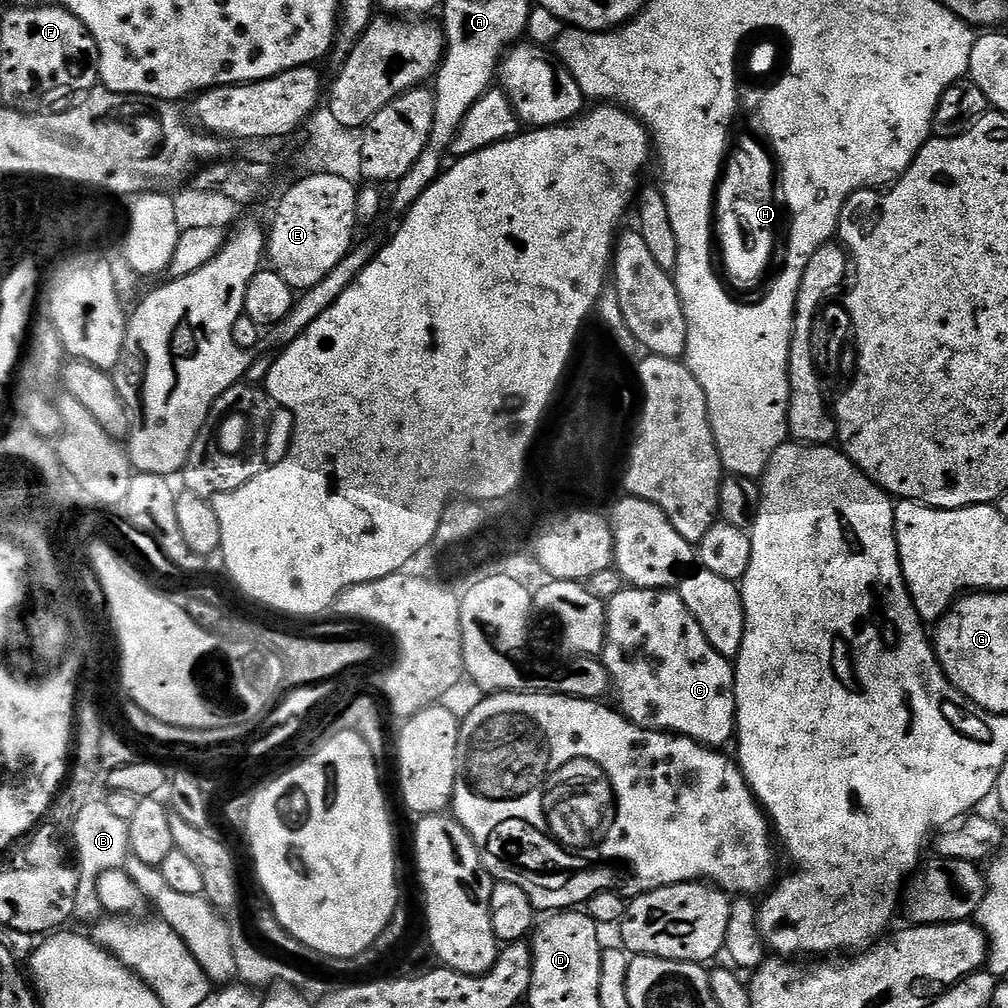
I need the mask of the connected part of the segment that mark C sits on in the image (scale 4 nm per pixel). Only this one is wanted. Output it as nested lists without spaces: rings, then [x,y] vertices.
[[[625,586],[614,598],[606,602],[608,625],[605,627],[605,642],[602,653],[602,663],[606,671],[611,687],[614,689],[614,696],[620,699],[618,710],[627,720],[634,722],[643,728],[653,728],[655,732],[666,732],[677,736],[685,736],[691,740],[697,740],[713,750],[719,749],[720,744],[724,744],[733,739],[736,731],[736,670],[733,661],[727,656],[718,654],[710,642],[706,642],[706,634],[702,634],[702,626],[694,622],[694,614],[686,610],[686,602],[682,602],[679,591],[669,590],[666,588],[642,589],[631,586]]]

